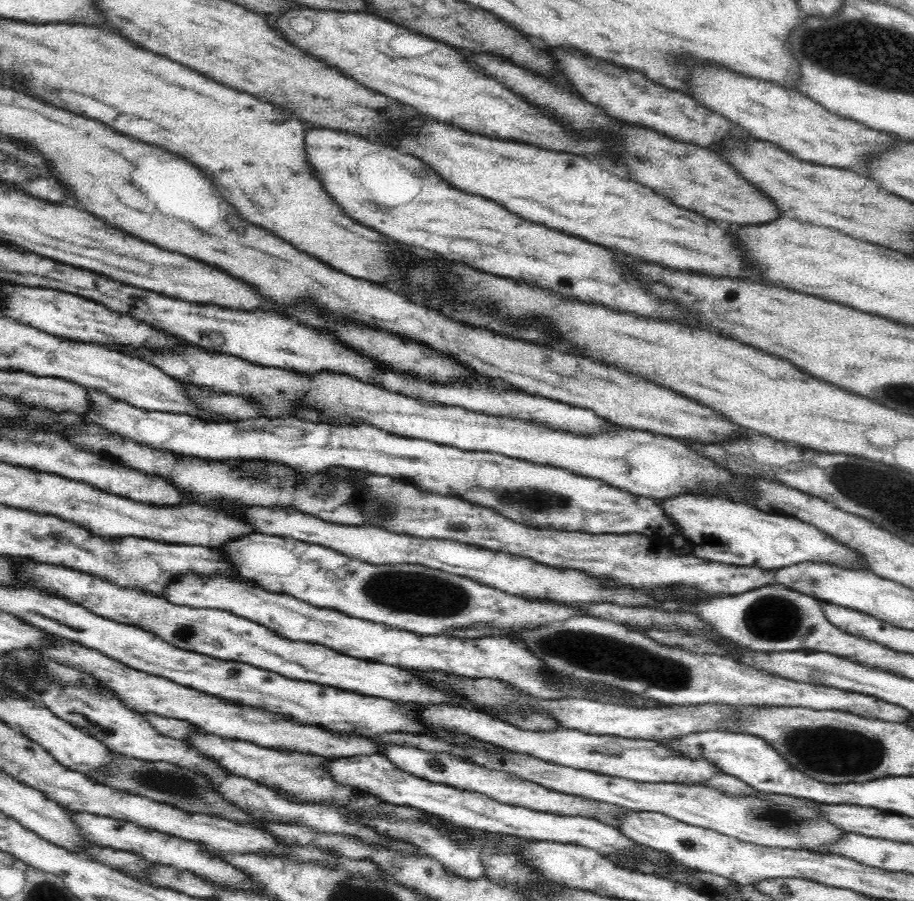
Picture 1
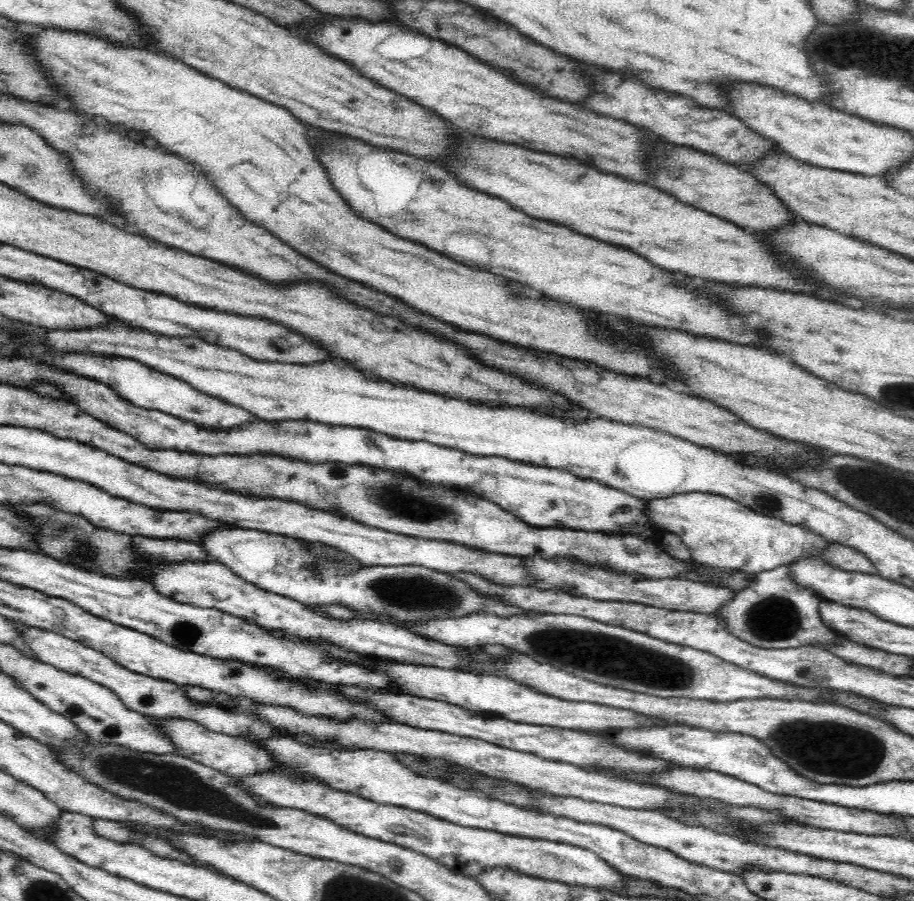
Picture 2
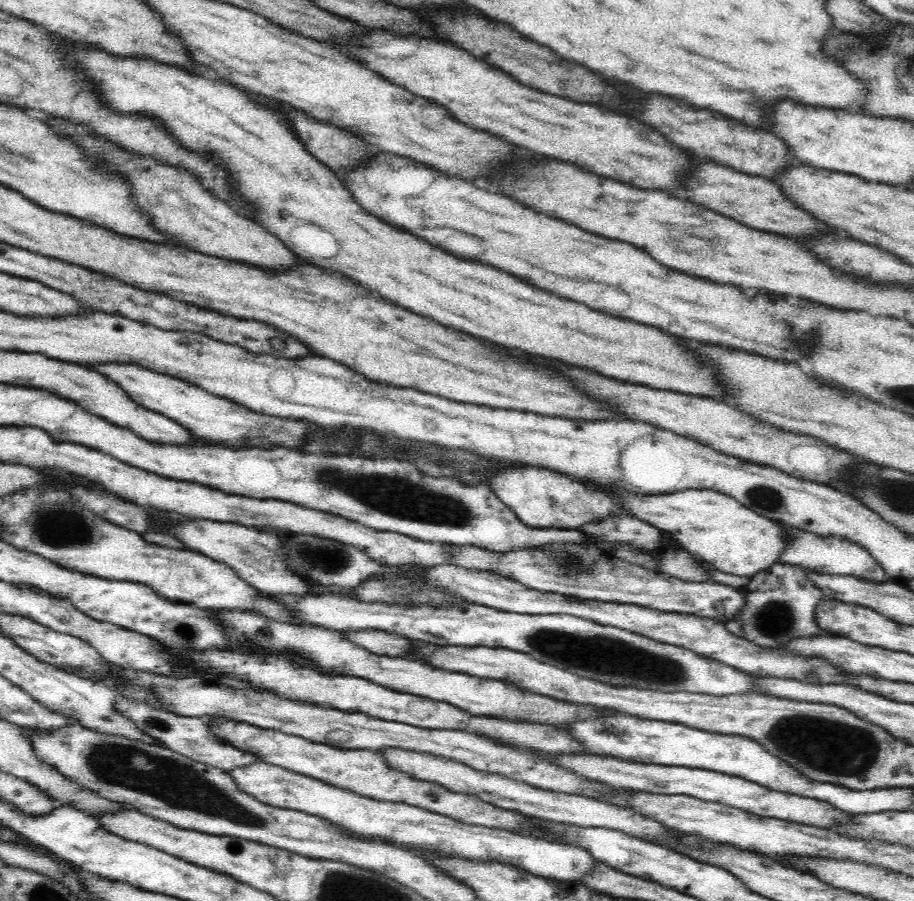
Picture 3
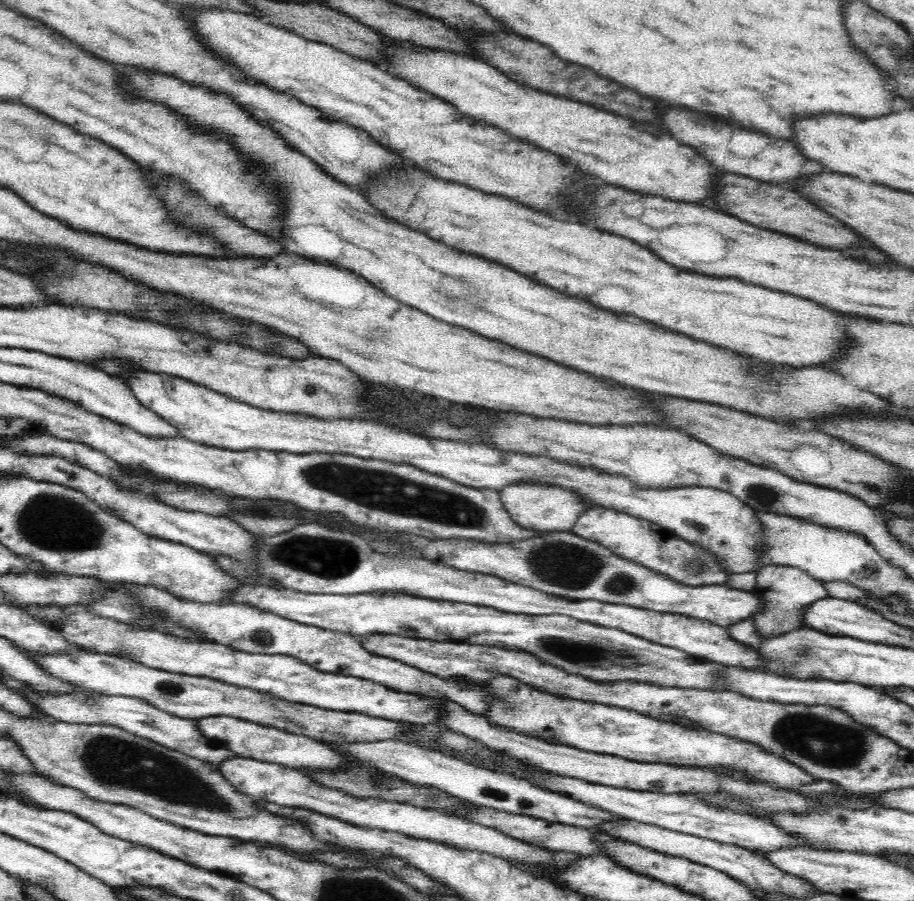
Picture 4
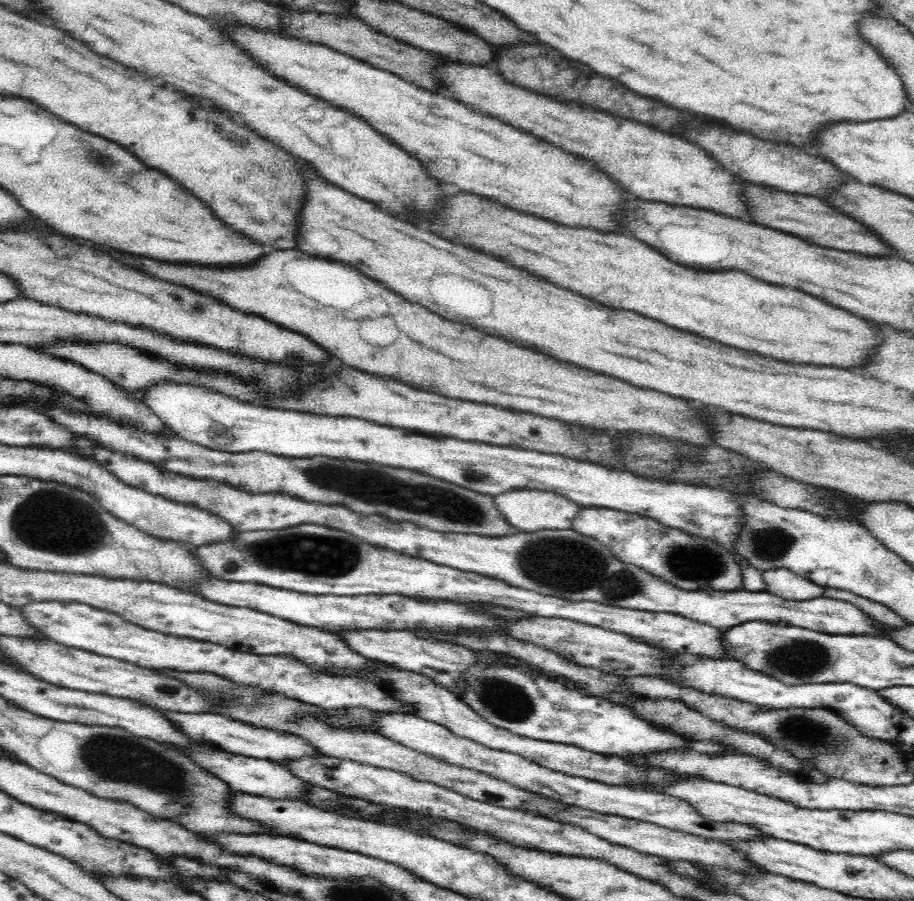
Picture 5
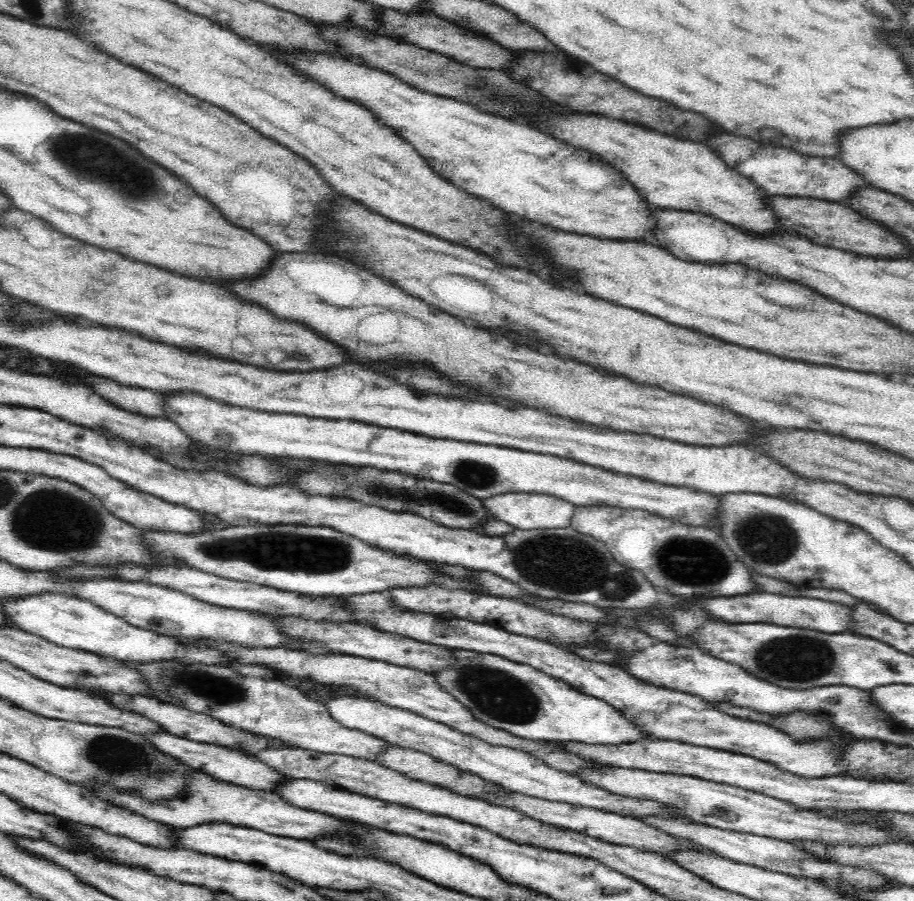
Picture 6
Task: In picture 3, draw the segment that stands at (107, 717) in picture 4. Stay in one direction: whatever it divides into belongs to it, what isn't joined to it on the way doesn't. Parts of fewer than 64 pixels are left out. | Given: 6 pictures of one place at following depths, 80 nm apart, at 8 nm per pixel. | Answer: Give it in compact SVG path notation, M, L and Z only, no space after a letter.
M115 696L115 708L120 714L131 718L134 724L146 734L153 736L165 744L166 748L187 756L192 760L198 761L208 766L220 769L222 772L230 773L234 769L248 767L254 763L258 763L259 758L251 752L246 752L241 748L236 748L234 744L228 740L224 740L220 736L216 736L210 729L203 718L192 716L178 716L168 711L158 711L150 707L146 703L134 703L130 699Z

